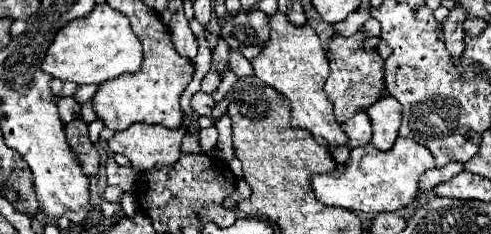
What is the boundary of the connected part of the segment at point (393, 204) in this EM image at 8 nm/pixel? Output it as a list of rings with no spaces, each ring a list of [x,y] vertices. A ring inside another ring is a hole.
[[[397,137],[395,145],[385,153],[375,149],[371,143],[353,149],[349,165],[345,165],[343,169],[337,167],[333,173],[327,175],[315,175],[311,179],[311,185],[315,197],[323,205],[377,215],[377,213],[399,211],[411,205],[419,195],[419,177],[431,167],[435,167],[435,161],[427,147],[407,137]]]

